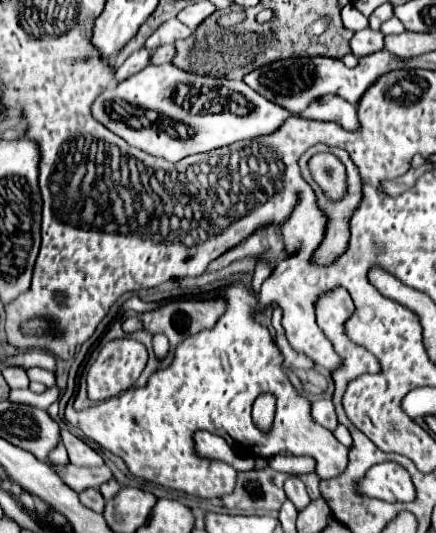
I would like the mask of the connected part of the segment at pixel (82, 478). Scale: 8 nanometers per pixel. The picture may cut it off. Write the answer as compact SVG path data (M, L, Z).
M68 465L68 467L54 467L54 471L62 477L62 481L66 485L70 485L74 491L84 491L90 487L100 487L104 481L112 481L114 475L112 471L102 465L102 467L76 467L76 465Z

